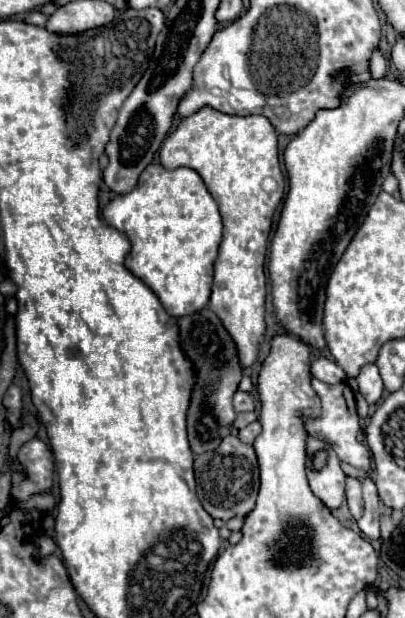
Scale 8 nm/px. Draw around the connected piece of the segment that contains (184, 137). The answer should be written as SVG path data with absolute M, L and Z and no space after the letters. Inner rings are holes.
M205 106L179 122L177 130L165 138L159 158L165 168L189 166L197 170L219 206L223 218L223 240L215 260L209 310L213 310L229 330L237 346L241 366L249 368L257 360L265 334L263 266L273 214L285 188L279 164L277 132L265 116L229 116ZM267 178L273 180L271 190L263 184Z

